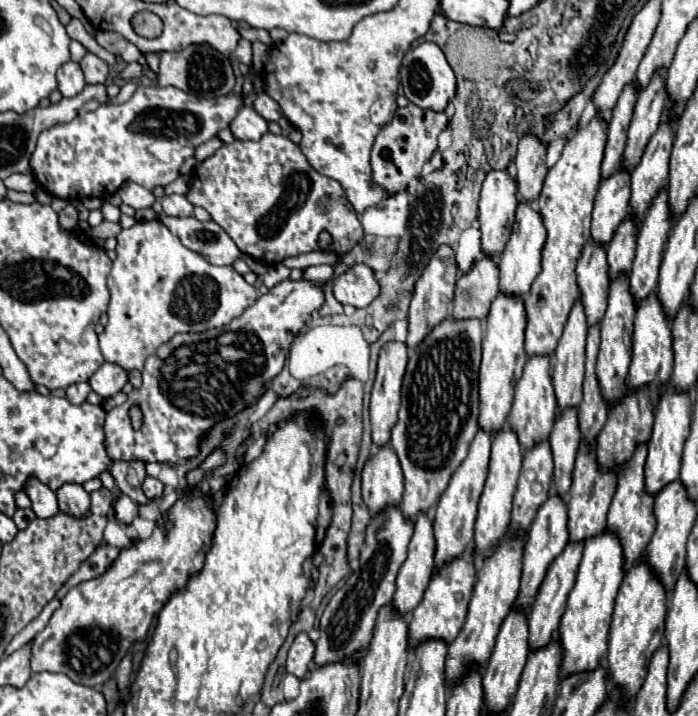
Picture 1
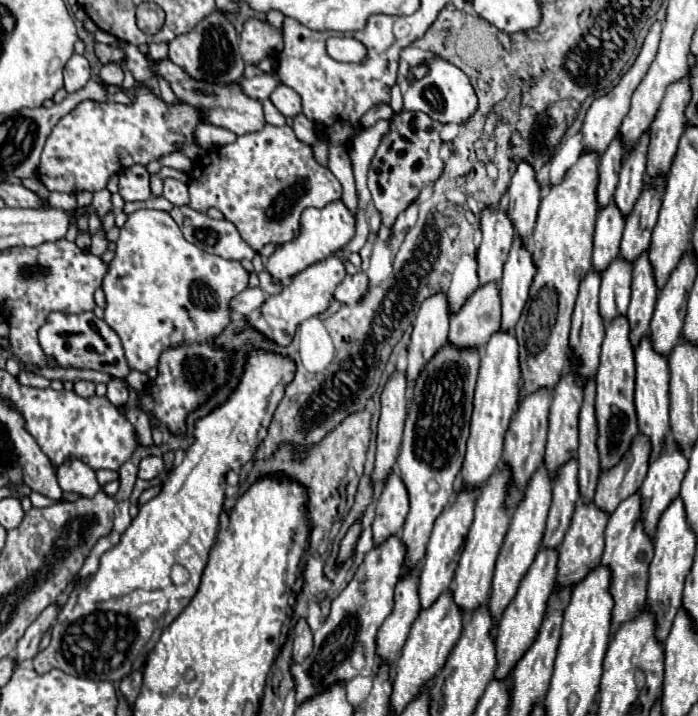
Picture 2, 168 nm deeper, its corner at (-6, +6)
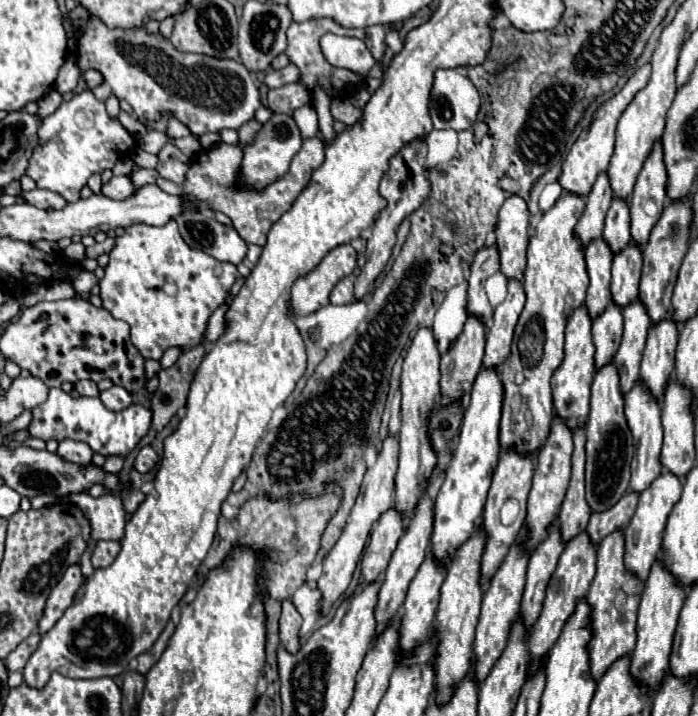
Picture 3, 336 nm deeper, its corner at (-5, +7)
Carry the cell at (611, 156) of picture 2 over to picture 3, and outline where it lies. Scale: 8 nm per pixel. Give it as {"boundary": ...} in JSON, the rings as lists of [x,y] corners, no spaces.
{"boundary":[[[601,172],[597,182],[593,184],[591,192],[585,198],[585,212],[581,216],[581,220],[577,222],[577,236],[581,238],[583,246],[589,244],[589,240],[599,238],[603,232],[603,222],[605,222],[605,214],[611,206],[613,200],[613,192],[611,192],[611,182],[607,172]]]}

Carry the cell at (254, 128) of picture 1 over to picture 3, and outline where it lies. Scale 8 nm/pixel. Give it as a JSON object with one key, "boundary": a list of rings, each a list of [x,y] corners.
{"boundary":[[[95,16],[89,18],[77,42],[77,64],[81,70],[95,68],[103,74],[103,84],[93,90],[97,100],[105,102],[109,94],[115,94],[119,100],[127,100],[139,118],[149,122],[161,114],[173,114],[197,136],[225,128],[239,130],[255,118],[255,110],[261,106],[259,88],[243,64],[177,52],[159,34],[149,36],[143,28],[111,30]]]}

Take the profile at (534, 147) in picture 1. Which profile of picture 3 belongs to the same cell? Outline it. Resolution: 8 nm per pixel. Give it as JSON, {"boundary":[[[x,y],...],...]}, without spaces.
{"boundary":[[[511,194],[501,210],[497,222],[497,246],[501,256],[501,272],[507,278],[523,278],[523,270],[527,264],[527,244],[529,244],[529,220],[531,212],[527,202]]]}

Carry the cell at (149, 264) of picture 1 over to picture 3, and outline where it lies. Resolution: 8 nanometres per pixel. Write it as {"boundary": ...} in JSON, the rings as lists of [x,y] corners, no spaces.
{"boundary":[[[169,220],[165,226],[133,224],[131,228],[125,228],[125,234],[115,238],[105,276],[99,280],[99,288],[103,308],[111,312],[111,316],[125,320],[131,326],[131,342],[139,354],[145,360],[159,360],[171,346],[187,352],[203,344],[209,316],[225,302],[229,288],[237,278],[239,270],[235,264],[215,260],[201,250],[189,248],[177,230],[177,222]]]}

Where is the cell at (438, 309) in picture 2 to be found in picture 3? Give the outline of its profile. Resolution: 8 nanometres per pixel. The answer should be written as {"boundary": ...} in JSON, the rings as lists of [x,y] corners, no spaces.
{"boundary":[[[419,328],[403,362],[401,372],[401,436],[399,436],[399,470],[395,476],[395,506],[403,512],[403,516],[409,516],[417,504],[419,494],[427,486],[427,478],[431,476],[431,470],[435,468],[437,456],[431,450],[431,444],[427,440],[427,416],[431,408],[435,408],[439,398],[439,346],[433,334],[433,328]]]}

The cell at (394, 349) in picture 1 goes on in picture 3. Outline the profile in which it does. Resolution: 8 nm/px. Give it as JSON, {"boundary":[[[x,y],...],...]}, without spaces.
{"boundary":[[[387,436],[385,442],[383,442],[383,448],[379,452],[379,460],[375,462],[373,468],[367,470],[365,478],[363,478],[363,484],[361,484],[361,492],[357,496],[357,502],[351,510],[351,516],[349,516],[349,522],[341,534],[341,538],[337,540],[337,544],[331,548],[331,552],[325,556],[323,560],[323,576],[317,580],[319,584],[319,590],[323,594],[323,608],[321,612],[325,614],[331,604],[347,590],[349,582],[351,582],[351,576],[355,572],[355,566],[359,562],[359,556],[365,548],[365,542],[369,538],[369,532],[371,532],[371,526],[379,520],[379,516],[389,510],[393,506],[393,490],[395,490],[395,472],[397,472],[397,456],[399,456],[399,440],[397,436]]]}

